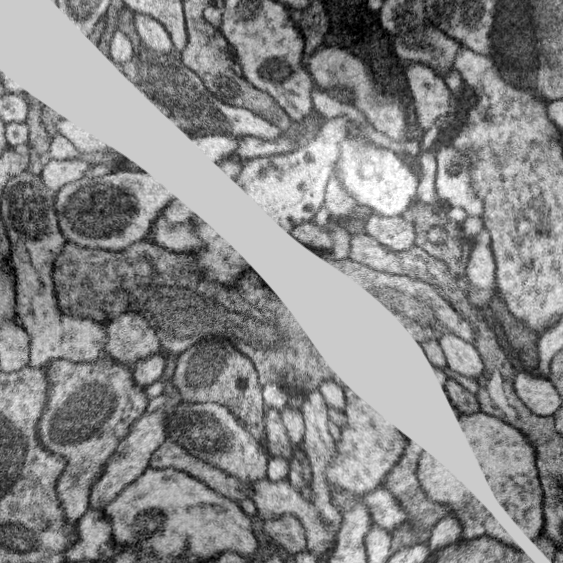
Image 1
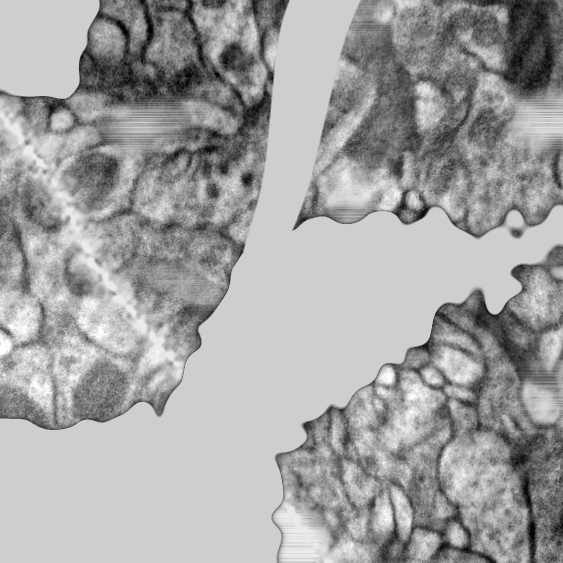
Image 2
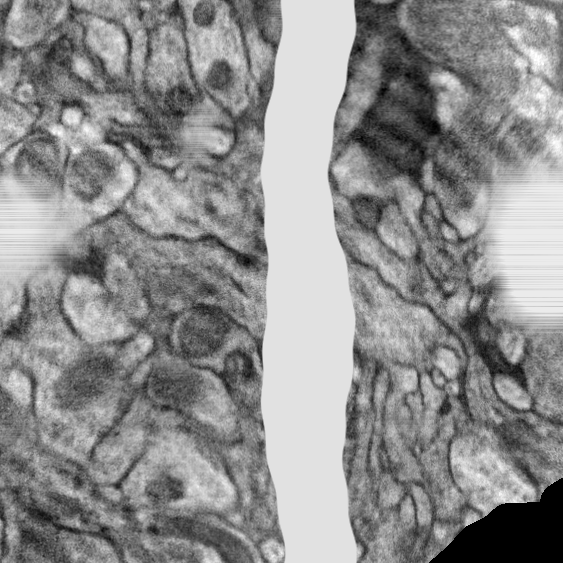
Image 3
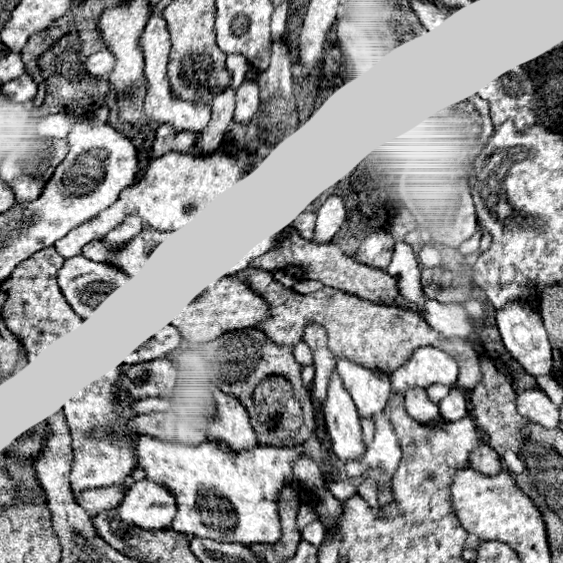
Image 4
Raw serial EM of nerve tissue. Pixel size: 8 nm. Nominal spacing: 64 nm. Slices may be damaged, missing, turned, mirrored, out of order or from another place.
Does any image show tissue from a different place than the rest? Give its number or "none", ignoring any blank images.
none

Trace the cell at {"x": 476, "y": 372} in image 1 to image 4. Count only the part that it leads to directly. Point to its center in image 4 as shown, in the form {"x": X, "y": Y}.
{"x": 430, "y": 365}

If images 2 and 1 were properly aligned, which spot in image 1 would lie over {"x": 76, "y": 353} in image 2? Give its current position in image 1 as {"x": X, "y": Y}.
{"x": 64, "y": 378}

